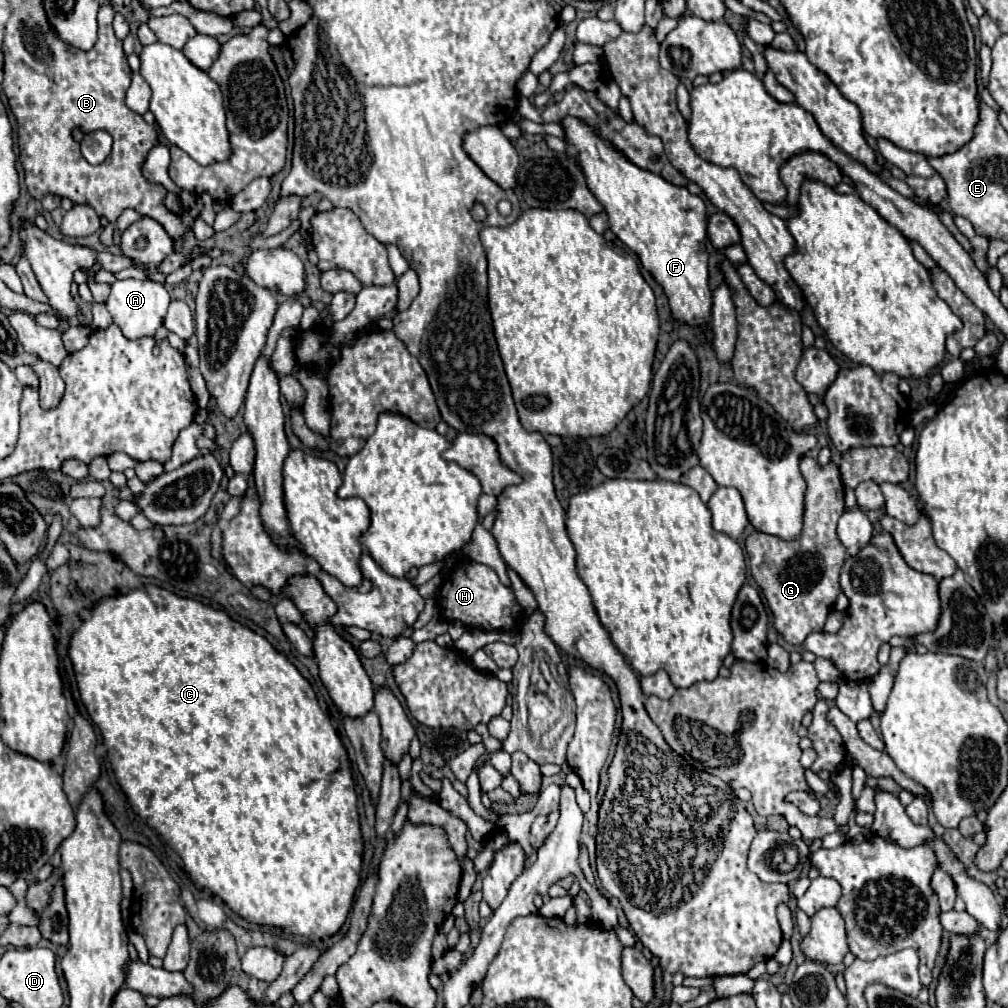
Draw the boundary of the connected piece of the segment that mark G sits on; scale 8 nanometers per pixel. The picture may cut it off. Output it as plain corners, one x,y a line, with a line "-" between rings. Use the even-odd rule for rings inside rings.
804,456
800,462
806,480
804,498
804,530
798,540
782,540
778,536
754,532
746,538
750,556
750,572
774,614
774,628
790,644
802,644
808,634
820,632
840,594
840,570
846,560
846,550
836,538
838,516
844,512
844,486
836,464
820,468
814,458

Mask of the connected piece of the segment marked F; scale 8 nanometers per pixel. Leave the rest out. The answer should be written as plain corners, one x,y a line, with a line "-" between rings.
564,118
562,126
566,128
566,144
568,156
580,156
580,164
584,168
584,176
590,192
598,198
610,218
610,230
632,250
638,254
642,266
654,276
654,280
664,288
672,314
686,324
708,324
712,310
712,294
708,290
708,254
706,254
706,204
700,196
688,192
688,188
674,186
658,174
646,172
632,162
628,162
620,152
616,152
610,144
600,140
590,126
576,118

